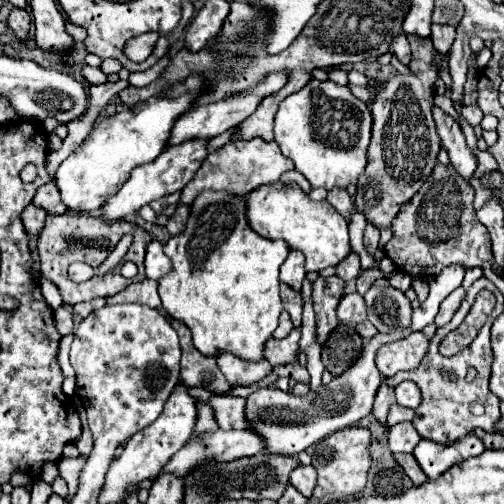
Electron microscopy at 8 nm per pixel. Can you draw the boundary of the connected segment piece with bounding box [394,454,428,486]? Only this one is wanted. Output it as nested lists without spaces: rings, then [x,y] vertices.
[[[394,454],[394,460],[402,466],[402,470],[408,474],[408,478],[410,478],[416,486],[428,480],[428,478],[424,476],[424,472],[420,470],[420,466],[418,466],[418,462],[416,462],[416,458],[414,458],[412,454]]]

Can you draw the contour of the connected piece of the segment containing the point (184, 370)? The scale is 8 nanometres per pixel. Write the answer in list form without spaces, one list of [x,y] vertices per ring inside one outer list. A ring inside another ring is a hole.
[[[172,320],[170,324],[178,332],[180,346],[182,346],[180,380],[186,386],[200,386],[200,388],[206,388],[210,392],[230,390],[232,386],[228,384],[224,374],[220,372],[220,368],[216,364],[216,358],[208,358],[208,356],[196,352],[194,344],[192,344],[192,338],[190,338],[190,330],[186,328],[186,324],[182,324],[180,320]]]

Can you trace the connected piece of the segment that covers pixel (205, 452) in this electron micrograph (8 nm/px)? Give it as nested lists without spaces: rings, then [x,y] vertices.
[[[218,430],[204,432],[202,436],[192,436],[188,444],[172,456],[162,472],[172,472],[176,476],[186,476],[192,468],[206,460],[228,462],[236,458],[254,456],[264,450],[264,438],[256,430]]]

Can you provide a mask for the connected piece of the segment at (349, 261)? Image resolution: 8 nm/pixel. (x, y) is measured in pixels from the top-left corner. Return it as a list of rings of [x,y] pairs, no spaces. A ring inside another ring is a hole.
[[[352,250],[352,252],[348,254],[348,258],[342,260],[342,262],[336,266],[336,274],[338,274],[340,278],[344,278],[346,282],[350,282],[352,278],[356,278],[356,276],[360,274],[360,256]]]

